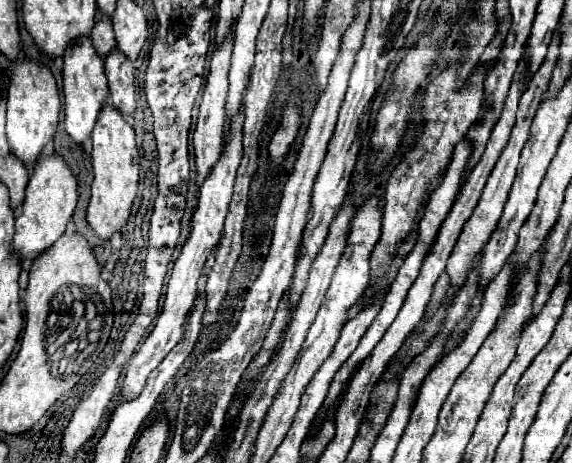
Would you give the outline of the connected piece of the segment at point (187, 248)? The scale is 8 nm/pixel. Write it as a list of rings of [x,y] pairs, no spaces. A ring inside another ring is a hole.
[[[238,115],[232,123],[232,141],[228,145],[224,145],[222,157],[216,163],[216,167],[212,169],[212,175],[204,181],[202,189],[200,189],[200,201],[198,201],[198,209],[192,217],[192,231],[190,231],[190,239],[186,241],[178,261],[174,263],[170,281],[168,281],[168,291],[166,291],[166,299],[164,299],[164,307],[162,313],[156,321],[156,327],[152,329],[152,333],[148,335],[148,339],[140,345],[140,349],[132,355],[132,359],[128,361],[128,371],[124,377],[124,385],[122,391],[118,393],[118,399],[112,403],[110,407],[110,415],[114,413],[116,405],[124,403],[124,401],[132,401],[134,397],[140,395],[140,389],[144,389],[148,373],[152,373],[152,369],[156,369],[156,365],[160,365],[160,361],[172,351],[172,347],[176,347],[180,343],[180,339],[184,337],[184,323],[186,317],[196,301],[196,297],[200,295],[198,289],[198,279],[202,275],[206,257],[210,257],[210,253],[214,251],[214,247],[220,243],[222,239],[222,229],[224,229],[224,217],[228,213],[228,203],[232,199],[232,187],[234,187],[234,177],[236,177],[236,169],[240,165],[240,157],[242,157],[242,137],[240,137],[240,127],[242,127],[244,115]]]

